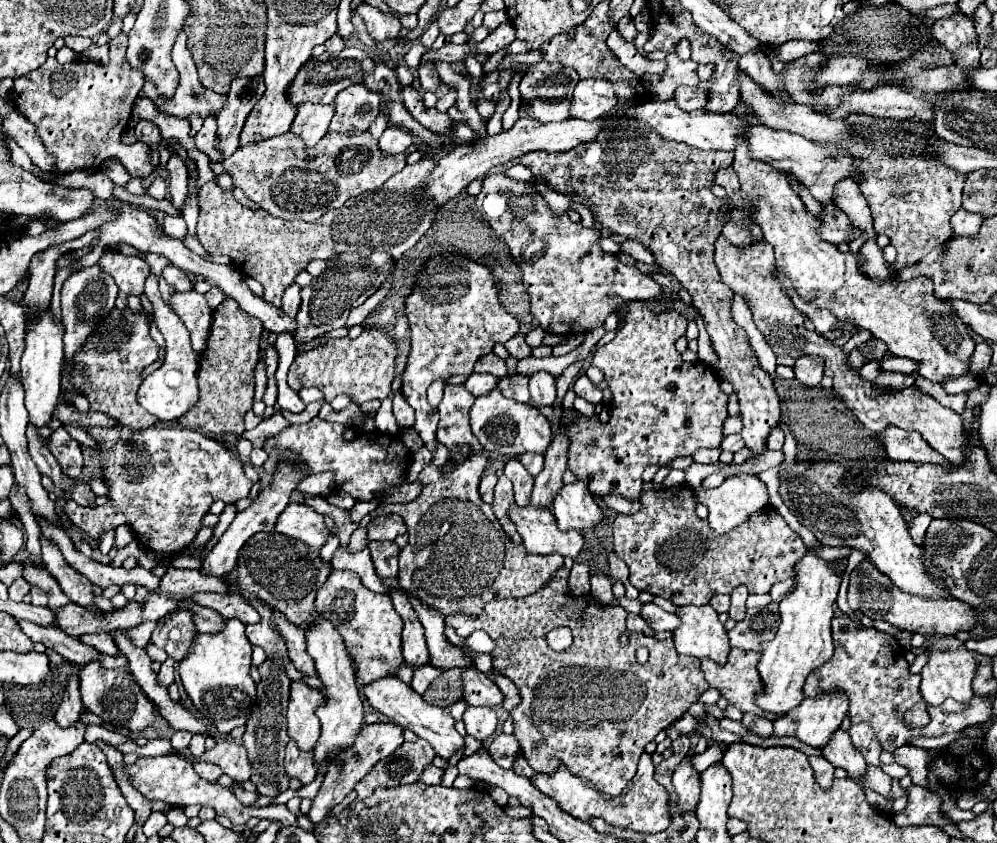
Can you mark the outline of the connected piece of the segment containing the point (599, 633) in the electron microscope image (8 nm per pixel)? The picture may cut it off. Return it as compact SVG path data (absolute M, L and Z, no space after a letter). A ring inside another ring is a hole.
M560 568L560 574L556 572L556 576L552 578L552 582L546 588L542 588L540 592L536 592L536 594L530 594L530 596L520 598L520 600L512 600L512 598L508 598L508 600L494 600L492 604L486 604L484 614L480 614L476 618L472 618L472 616L446 616L446 626L452 626L456 630L456 634L462 634L462 636L472 634L474 630L484 630L496 642L496 648L492 652L492 656L494 656L494 670L500 672L500 674L504 674L506 678L510 678L518 686L518 690L520 690L520 704L510 714L514 718L514 736L520 742L522 754L528 760L528 764L534 768L534 772L550 772L550 768L554 768L556 764L564 764L572 774L578 774L578 776L590 780L600 792L606 792L610 796L618 796L624 790L624 786L632 780L632 776L636 774L638 758L644 752L644 746L648 742L652 742L654 736L660 730L666 730L678 718L682 718L682 714L686 714L688 708L694 702L698 702L700 696L710 688L708 682L704 680L704 672L700 670L700 660L692 660L690 656L680 656L676 652L676 648L674 648L674 640L672 638L658 640L654 636L644 636L640 632L628 632L628 644L620 644L620 636L626 632L624 608L620 608L620 606L604 608L602 604L594 602L594 598L572 598L568 594L568 570L566 568ZM556 626L568 626L572 630L572 636L574 636L572 646L568 650L564 650L564 652L556 652L556 650L548 648L548 644L546 644L546 634L552 628L556 628ZM640 646L646 646L648 652L650 652L648 662L644 662L644 664L638 664L638 660L636 660L636 650Z

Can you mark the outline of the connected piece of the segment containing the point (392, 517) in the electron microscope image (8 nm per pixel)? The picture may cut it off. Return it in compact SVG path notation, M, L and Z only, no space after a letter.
M388 514L374 518L366 530L368 540L394 540L398 534L406 532L406 524L398 514Z

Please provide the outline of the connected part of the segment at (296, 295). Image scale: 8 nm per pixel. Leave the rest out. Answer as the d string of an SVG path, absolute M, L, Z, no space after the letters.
M292 284L292 288L286 288L284 292L284 298L282 298L282 312L286 316L290 316L292 320L296 318L296 312L300 310L300 286L298 284Z

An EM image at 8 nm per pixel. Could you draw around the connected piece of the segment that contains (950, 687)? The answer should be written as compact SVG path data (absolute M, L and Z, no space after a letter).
M928 636L930 638L930 658L928 664L922 668L920 676L922 676L922 684L920 684L920 692L924 696L924 700L930 700L930 704L940 706L946 698L954 698L960 704L968 704L974 698L974 688L972 688L972 680L976 676L978 670L978 652L968 650L960 640L956 640L954 636Z

